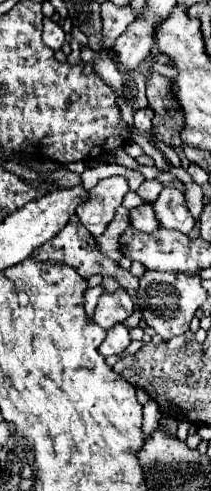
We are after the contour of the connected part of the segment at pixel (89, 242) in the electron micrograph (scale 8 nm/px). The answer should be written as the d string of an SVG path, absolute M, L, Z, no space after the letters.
M73 215L73 217L69 219L67 227L65 227L57 237L53 237L51 241L47 241L47 243L41 245L39 249L35 249L35 251L33 251L33 257L35 257L35 259L41 259L41 261L63 261L63 263L75 267L77 273L79 273L81 277L85 277L85 279L89 279L89 277L95 275L95 273L99 273L99 275L103 275L103 277L105 277L105 275L111 275L111 277L115 277L115 279L119 281L121 287L125 287L125 289L129 291L129 295L135 295L135 291L137 291L137 287L139 287L139 279L137 279L137 277L133 277L129 271L123 271L115 261L111 261L109 257L105 257L105 255L97 249L95 237L79 223L77 215Z

